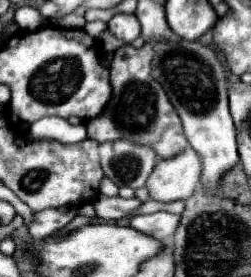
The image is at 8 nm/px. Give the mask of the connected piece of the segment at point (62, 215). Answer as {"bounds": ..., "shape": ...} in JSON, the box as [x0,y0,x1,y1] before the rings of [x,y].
{"bounds":[27,207,77,239],"shape":[[[55,207],[43,209],[33,215],[33,221],[27,225],[33,239],[45,239],[55,231],[63,229],[77,215],[77,207]]]}

